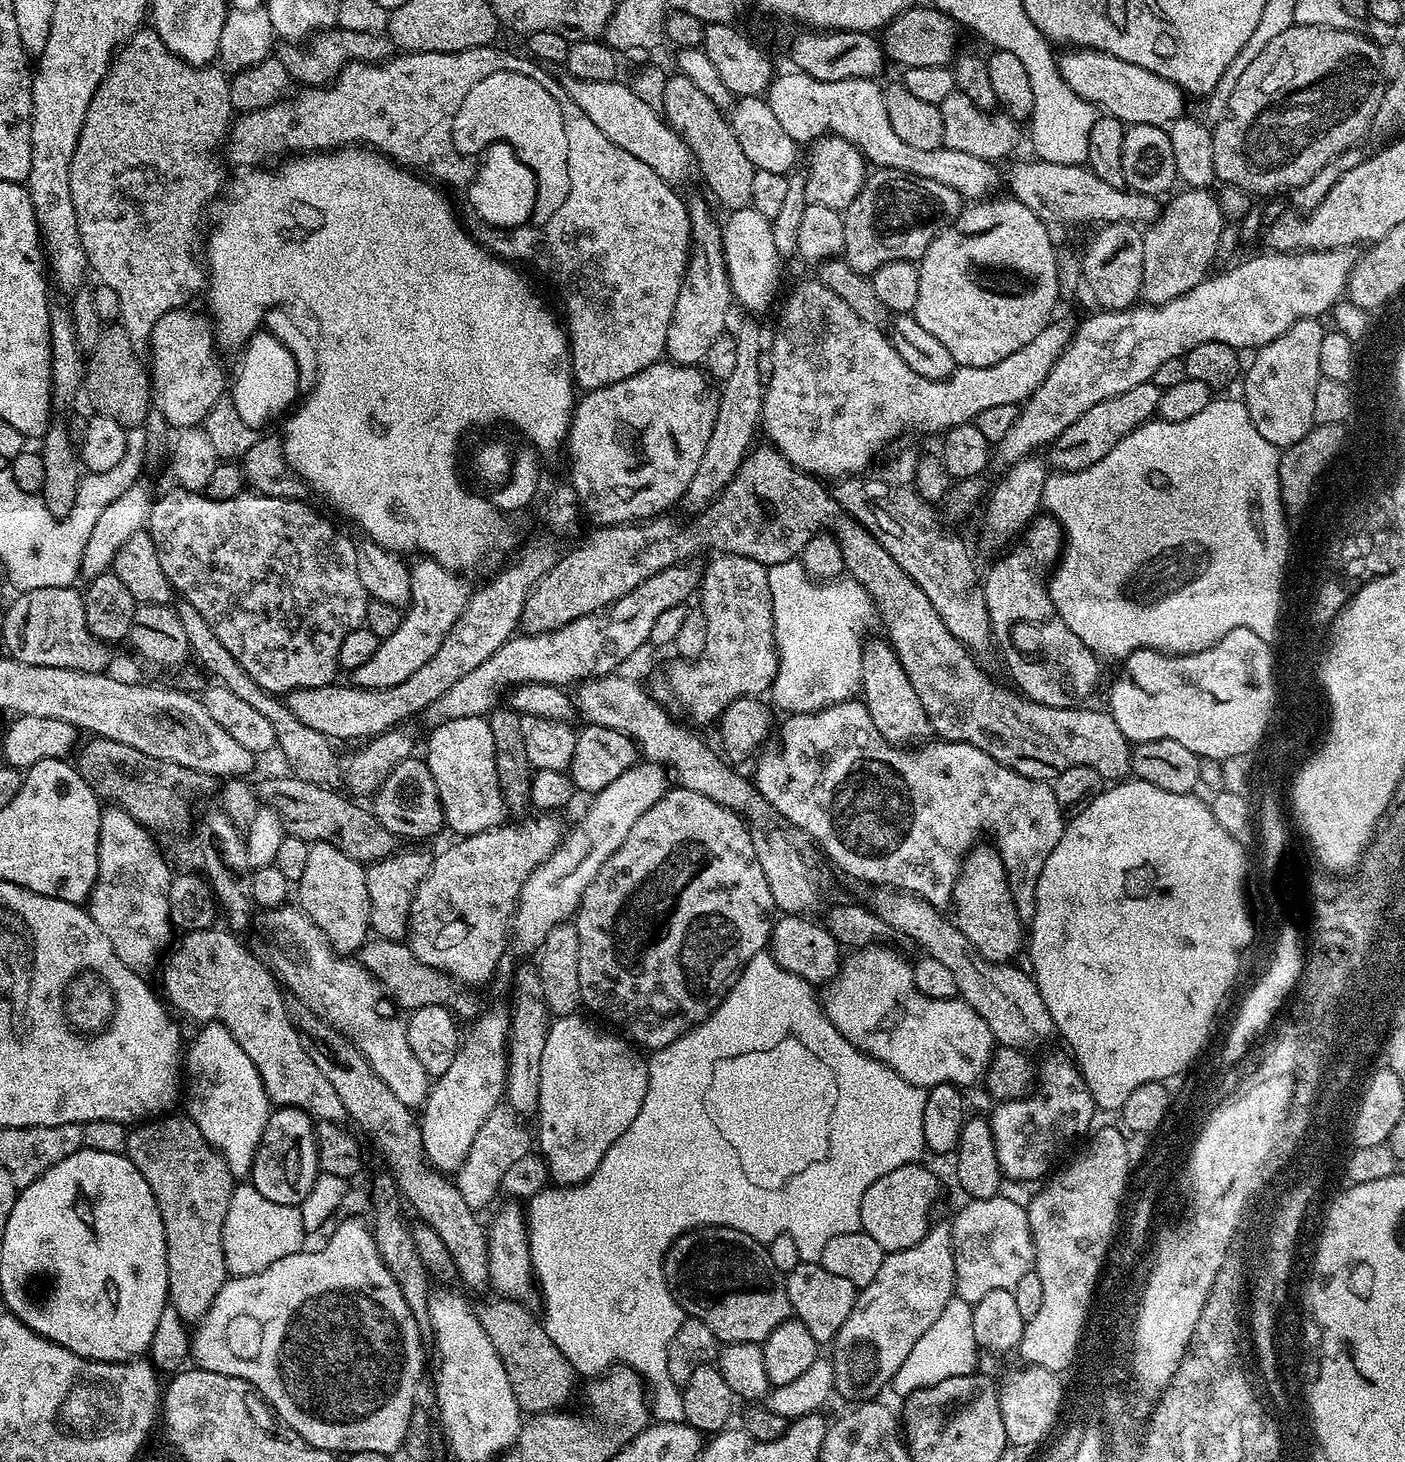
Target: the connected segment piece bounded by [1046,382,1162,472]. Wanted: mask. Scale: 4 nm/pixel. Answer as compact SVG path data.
M1151 382L1139 384L1131 390L1126 390L1126 394L1118 394L1114 398L1106 398L1090 406L1090 410L1086 410L1086 414L1082 414L1078 422L1066 426L1066 430L1062 430L1058 439L1052 441L1047 449L1047 463L1056 472L1077 472L1094 466L1094 462L1102 462L1102 458L1106 458L1106 454L1110 454L1110 450L1114 450L1114 446L1122 442L1122 438L1126 438L1140 425L1153 419L1160 407L1161 391Z

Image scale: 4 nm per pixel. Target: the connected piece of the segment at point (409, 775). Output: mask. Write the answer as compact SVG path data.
M411 756L400 760L398 766L387 776L373 797L372 811L376 820L397 839L428 838L443 829L444 811L441 808L440 795L437 792L437 783L430 774L427 761L421 757Z

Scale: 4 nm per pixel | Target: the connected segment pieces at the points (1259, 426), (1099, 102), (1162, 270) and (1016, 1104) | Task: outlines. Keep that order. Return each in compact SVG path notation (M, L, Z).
M1319 319L1296 320L1286 334L1255 349L1252 365L1243 373L1242 399L1254 430L1281 450L1294 446L1314 426L1314 389L1322 378L1318 357L1326 331Z
M1076 48L1059 53L1058 63L1064 81L1075 93L1091 101L1097 109L1118 118L1124 125L1158 124L1168 126L1185 115L1186 94L1174 82L1134 66L1117 56L1096 52L1092 48Z
M1205 188L1182 190L1172 201L1163 205L1159 216L1143 229L1142 282L1140 295L1149 305L1165 304L1198 286L1213 267L1215 250L1226 227L1226 217L1215 195Z
M1067 1055L1064 1056L1046 1057L1041 1064L1038 1064L1038 1090L1033 1091L1031 1095L1023 1100L1006 1100L997 1103L992 1116L990 1115L994 1146L998 1150L1000 1170L1009 1180L1033 1182L1032 1180L1041 1179L1040 1181L1043 1181L1057 1167L1056 1159L1079 1136L1085 1135L1084 1137L1087 1137L1093 1127L1092 1119L1098 1115L1098 1109L1094 1098L1090 1094L1090 1086L1086 1086L1084 1075L1080 1073L1075 1063Z

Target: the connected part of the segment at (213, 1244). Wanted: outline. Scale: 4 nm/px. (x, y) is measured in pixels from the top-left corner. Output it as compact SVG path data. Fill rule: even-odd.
M161 1114L137 1123L128 1133L130 1162L146 1178L146 1186L158 1202L166 1234L166 1270L170 1306L188 1326L210 1310L218 1290L230 1278L223 1256L222 1230L234 1189L230 1166L206 1142L202 1130L187 1114Z

